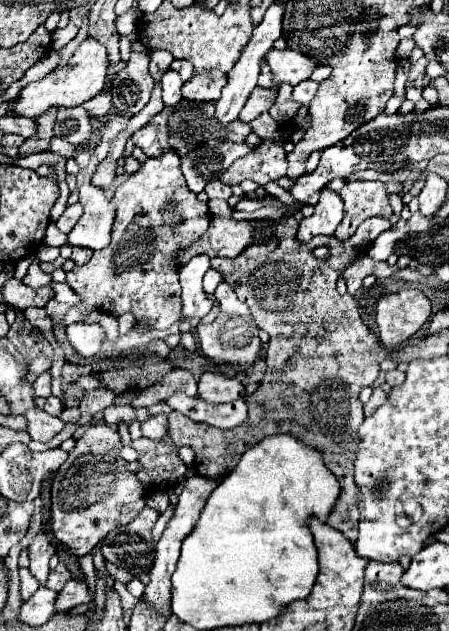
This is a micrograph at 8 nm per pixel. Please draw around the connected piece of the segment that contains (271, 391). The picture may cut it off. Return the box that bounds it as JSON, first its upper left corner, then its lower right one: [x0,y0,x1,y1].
[168,216,392,544]

